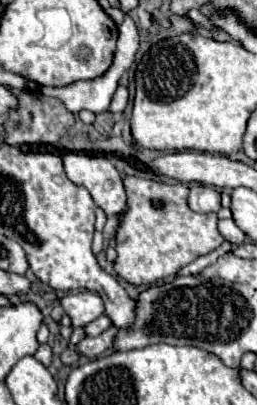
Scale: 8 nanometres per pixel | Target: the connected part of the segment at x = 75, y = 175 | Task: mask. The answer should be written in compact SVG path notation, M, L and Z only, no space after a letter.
M66 153L64 171L74 185L82 185L106 217L120 215L126 209L126 193L122 179L108 155Z

